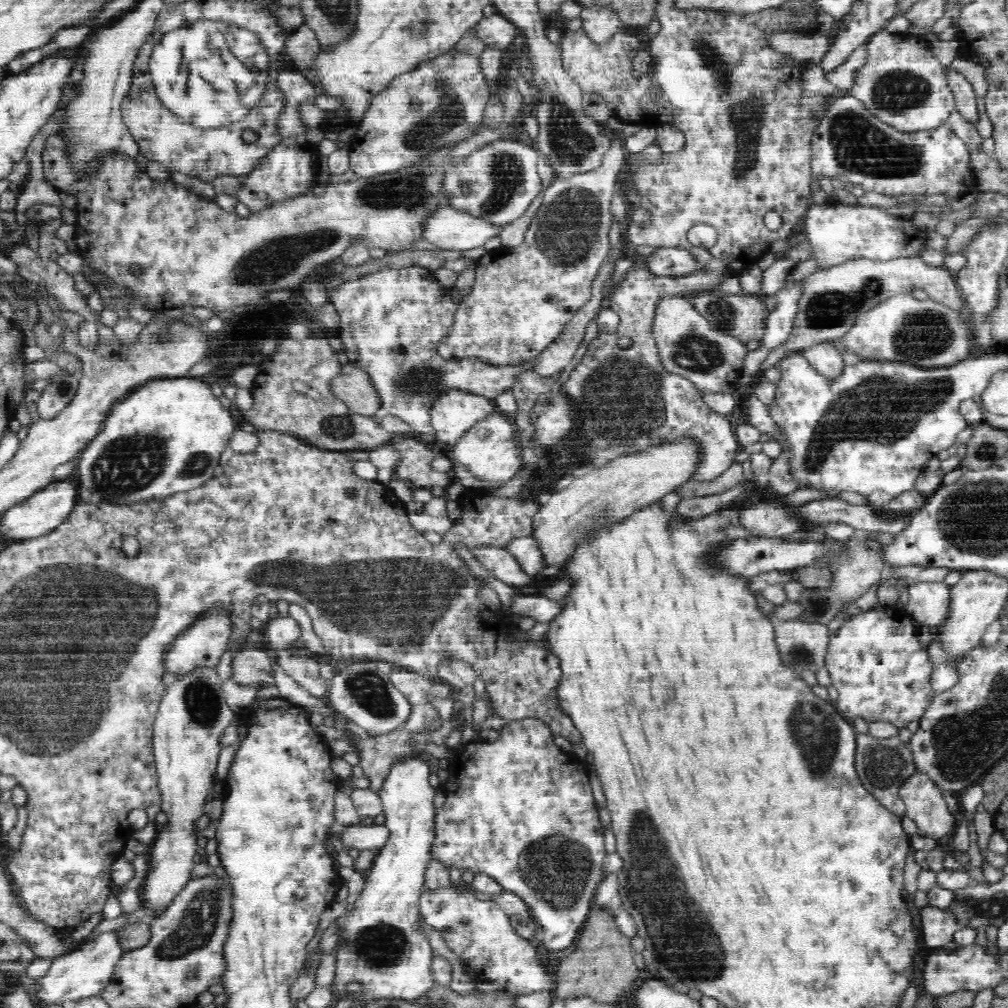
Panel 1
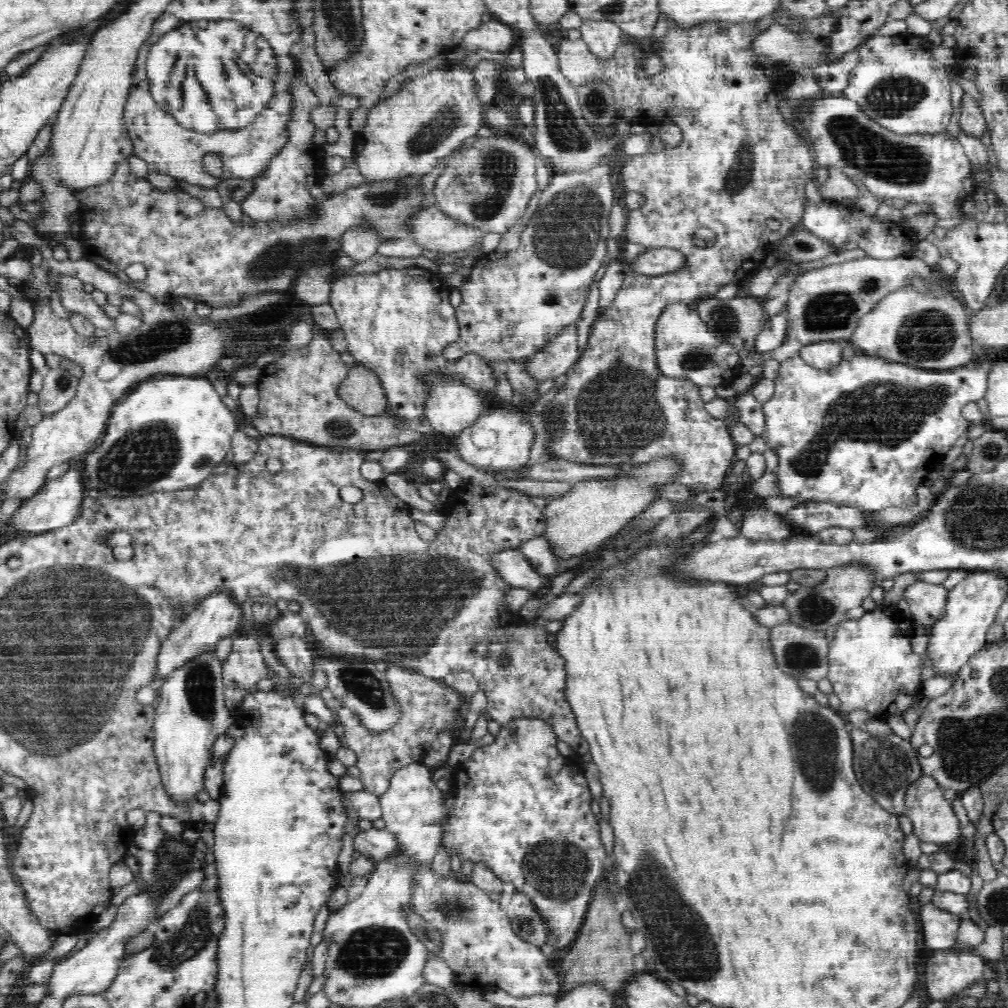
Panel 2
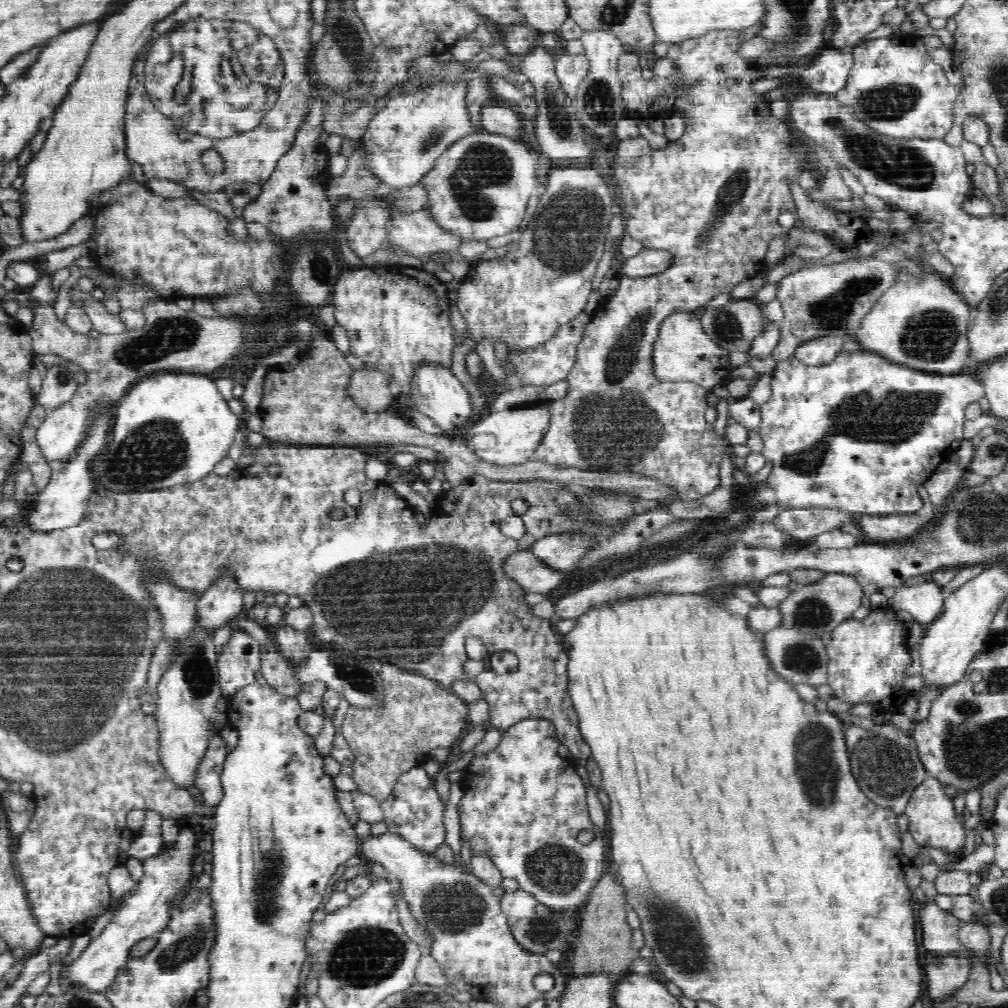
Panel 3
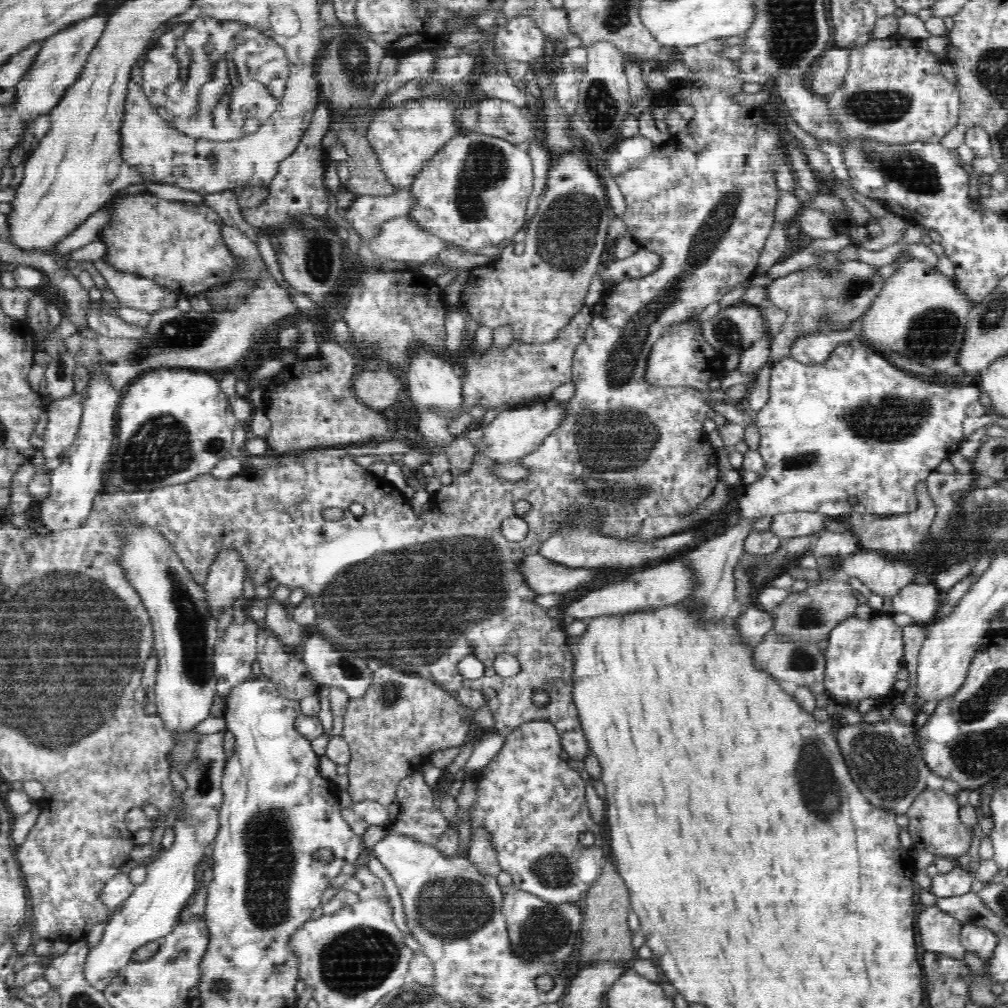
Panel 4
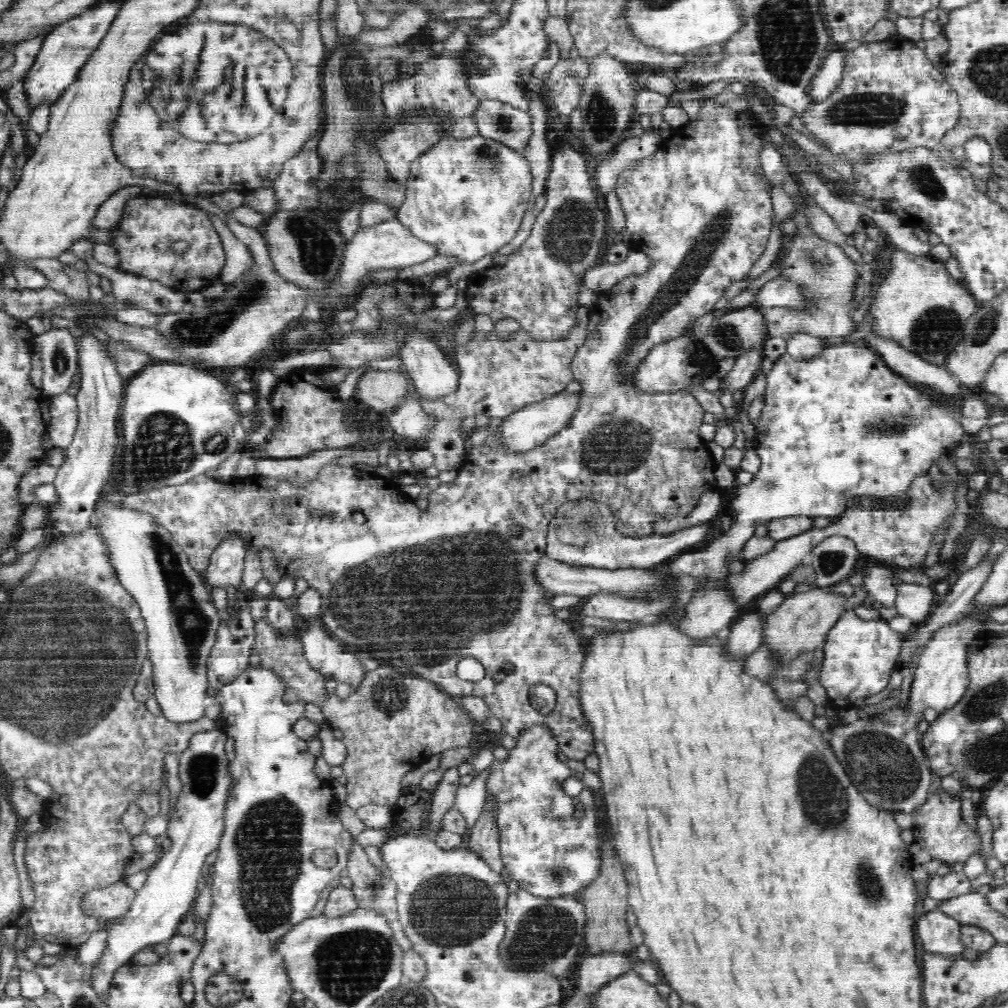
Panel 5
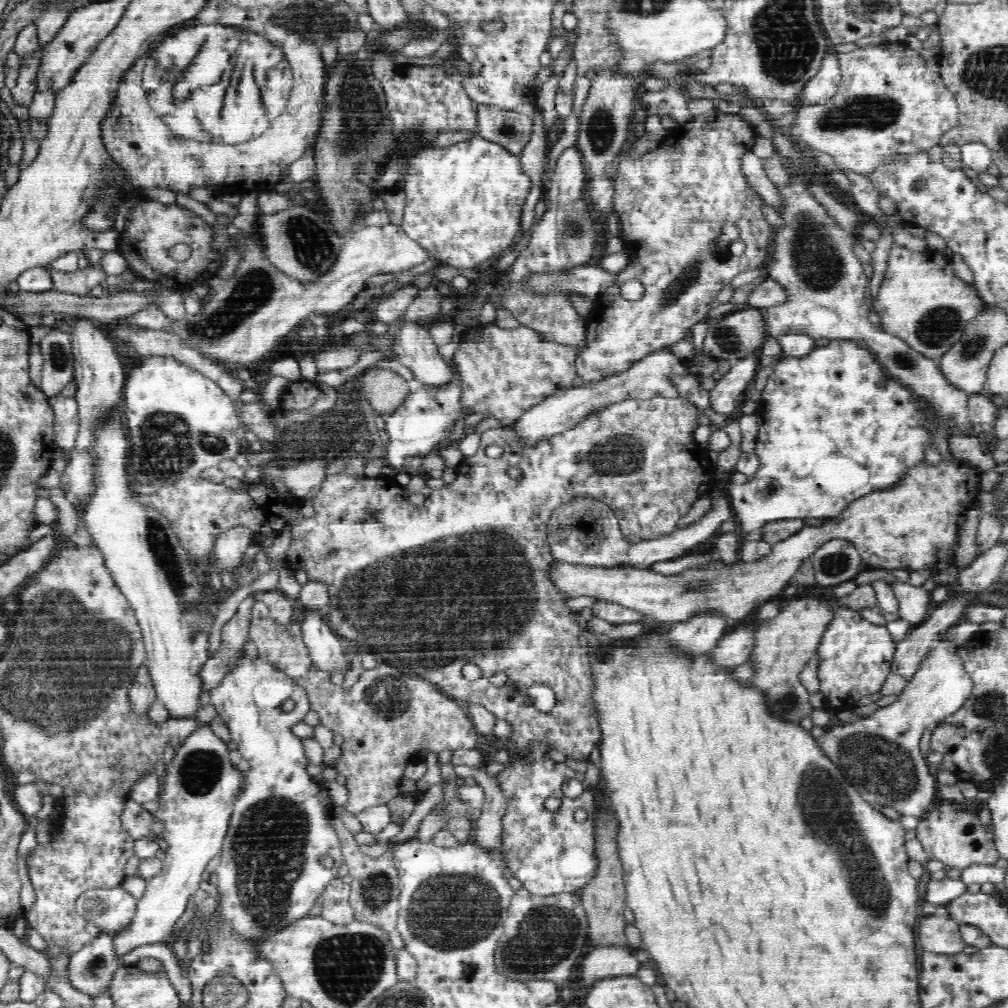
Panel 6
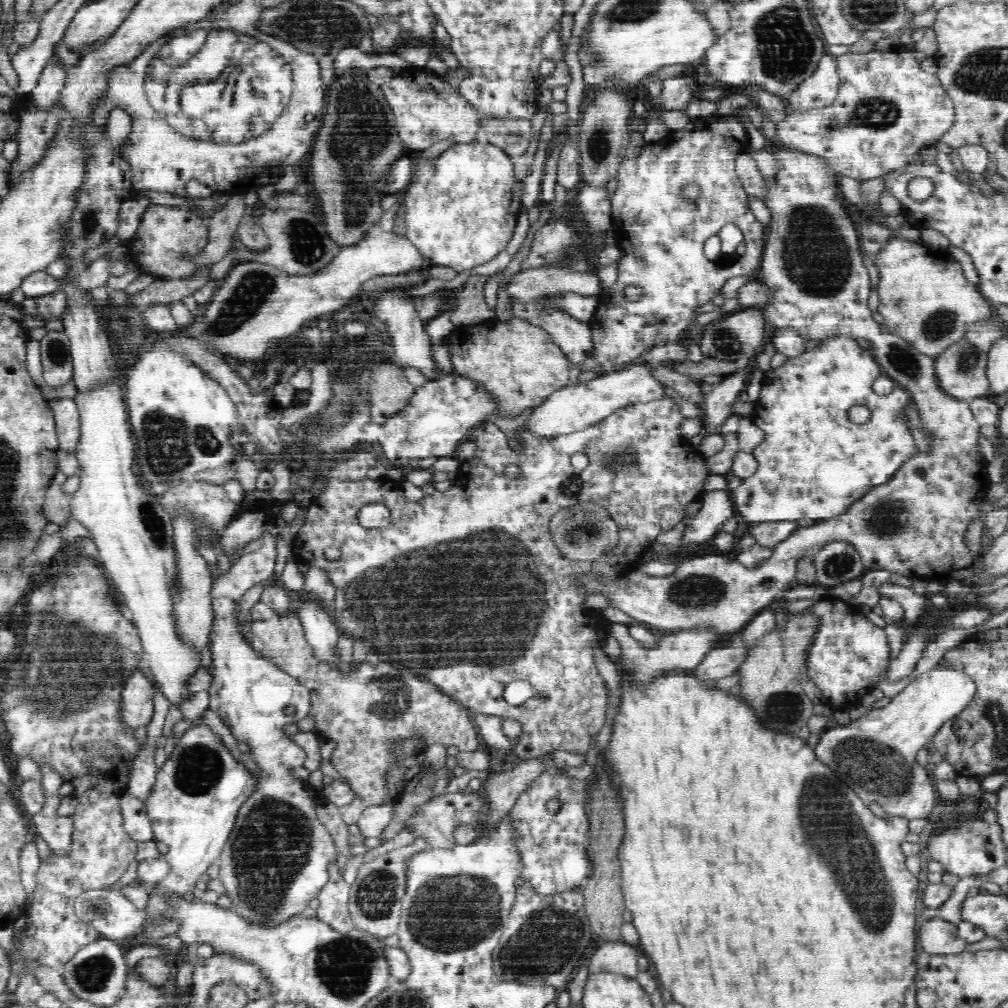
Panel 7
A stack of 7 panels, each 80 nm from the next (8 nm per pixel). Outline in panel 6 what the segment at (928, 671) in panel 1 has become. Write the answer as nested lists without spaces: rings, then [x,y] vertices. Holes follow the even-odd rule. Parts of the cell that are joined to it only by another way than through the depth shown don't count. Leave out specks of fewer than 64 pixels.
[[[838,606],[835,619],[825,628],[816,651],[819,690],[825,696],[826,708],[851,711],[862,696],[879,692],[893,668],[896,647],[887,625],[870,623],[858,611]]]

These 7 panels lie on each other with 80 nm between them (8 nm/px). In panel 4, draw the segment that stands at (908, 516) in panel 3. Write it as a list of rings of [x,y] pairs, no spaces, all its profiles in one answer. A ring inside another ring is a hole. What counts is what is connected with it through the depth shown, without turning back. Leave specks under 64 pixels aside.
[[[924,481],[917,485],[916,492],[918,496],[918,510],[916,511],[899,515],[871,515],[859,512],[847,515],[844,521],[848,524],[848,532],[858,540],[859,548],[900,553],[902,556],[918,552],[922,544],[926,544],[931,525],[937,516],[937,509]]]

